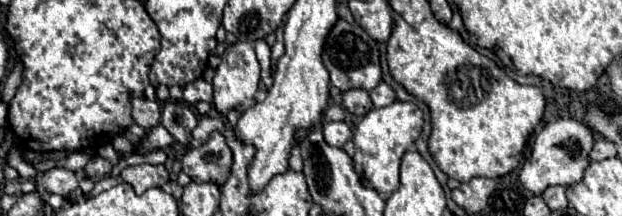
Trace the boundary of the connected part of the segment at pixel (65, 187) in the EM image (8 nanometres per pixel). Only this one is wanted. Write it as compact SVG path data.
M55 167L55 169L45 171L41 181L43 181L43 187L49 193L57 193L57 195L63 195L63 197L67 197L79 185L75 175L73 175L73 171L63 169L63 167Z

